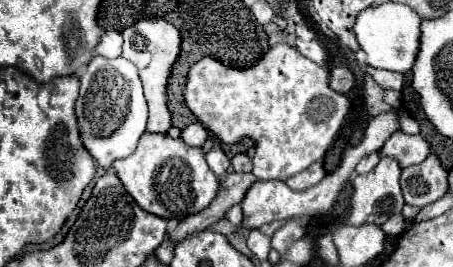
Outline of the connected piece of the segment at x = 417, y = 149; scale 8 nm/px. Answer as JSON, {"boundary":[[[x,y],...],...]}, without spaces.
{"boundary":[[[391,134],[381,148],[381,156],[391,156],[399,162],[401,168],[421,164],[429,154],[429,144],[419,136],[409,134]]]}

